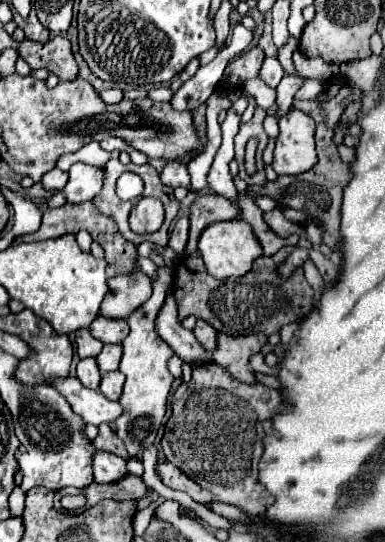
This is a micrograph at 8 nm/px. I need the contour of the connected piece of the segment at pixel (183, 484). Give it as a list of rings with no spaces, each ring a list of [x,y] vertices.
[[[170,462],[158,464],[158,474],[160,474],[162,482],[164,482],[168,488],[186,492],[192,500],[196,500],[196,502],[200,502],[200,504],[208,504],[208,502],[214,502],[214,500],[216,500],[216,498],[212,496],[212,492],[200,488],[194,480],[190,480],[184,472],[176,470],[176,466],[172,466]]]

